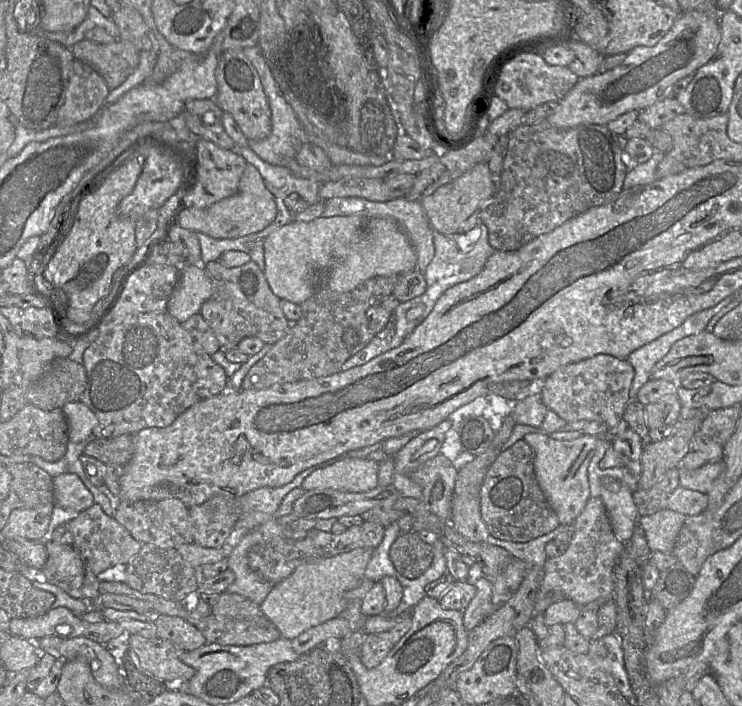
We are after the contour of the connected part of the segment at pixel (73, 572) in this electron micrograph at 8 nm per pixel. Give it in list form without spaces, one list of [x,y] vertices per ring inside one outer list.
[[[68,524],[58,526],[46,540],[45,547],[47,551],[47,560],[42,571],[47,582],[58,586],[73,598],[83,599],[85,569],[77,549],[71,543]]]

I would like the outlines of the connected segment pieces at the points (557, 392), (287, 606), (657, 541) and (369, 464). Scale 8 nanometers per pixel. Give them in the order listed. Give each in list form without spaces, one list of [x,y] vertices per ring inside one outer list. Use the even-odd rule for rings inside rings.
[[[598,354],[561,366],[544,380],[540,395],[545,406],[566,422],[603,421],[612,428],[623,419],[625,407],[630,400],[634,373],[634,368],[627,360]]]
[[[356,548],[298,566],[287,578],[274,584],[272,590],[260,605],[263,614],[280,631],[282,637],[290,640],[311,627],[318,626],[339,616],[346,608],[346,593],[356,588],[365,579],[366,566],[373,550],[371,548]]]
[[[665,508],[639,516],[638,525],[643,529],[652,552],[671,552],[685,519],[684,514]]]
[[[342,458],[308,475],[301,487],[308,491],[332,488],[348,492],[365,492],[378,486],[379,463],[370,459]]]

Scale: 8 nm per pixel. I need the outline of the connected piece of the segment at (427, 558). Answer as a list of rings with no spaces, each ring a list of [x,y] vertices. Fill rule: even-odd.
[[[419,532],[401,533],[390,548],[390,559],[396,570],[408,579],[421,576],[431,565],[434,545],[425,542]]]

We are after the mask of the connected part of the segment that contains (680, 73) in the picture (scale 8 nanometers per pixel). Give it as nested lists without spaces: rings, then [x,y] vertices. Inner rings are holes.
[[[682,12],[673,27],[655,46],[637,46],[617,67],[604,73],[580,78],[568,94],[559,101],[556,111],[547,118],[558,129],[580,124],[607,125],[624,113],[644,110],[670,95],[670,88],[709,62],[721,41],[717,19],[703,12]]]

